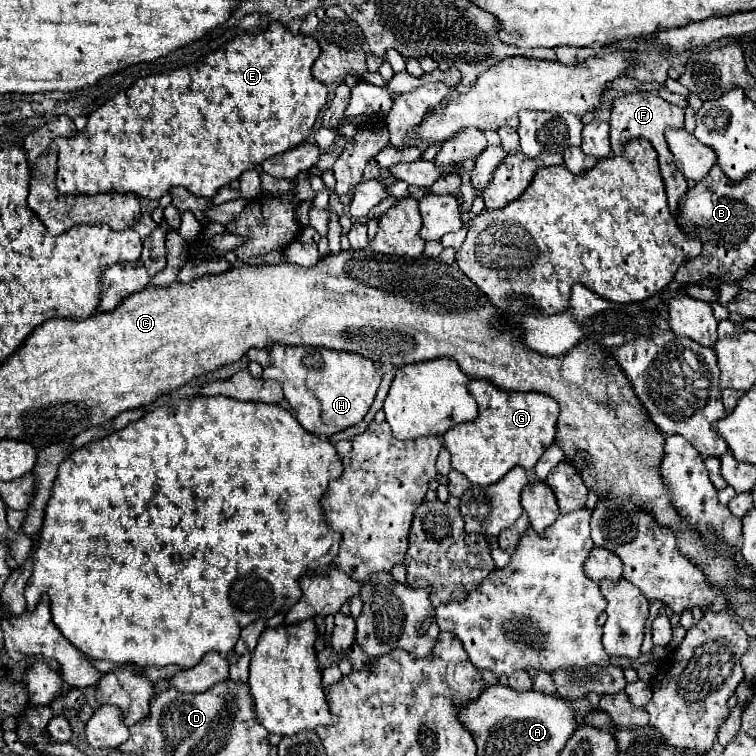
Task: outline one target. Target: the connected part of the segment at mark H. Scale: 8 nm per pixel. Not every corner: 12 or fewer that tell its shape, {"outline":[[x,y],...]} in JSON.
{"outline":[[275,343],[265,379],[319,437],[357,425],[383,375],[359,353]]}

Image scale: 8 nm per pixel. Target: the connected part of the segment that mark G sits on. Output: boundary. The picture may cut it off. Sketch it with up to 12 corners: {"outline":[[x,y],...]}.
{"outline":[[473,379],[473,423],[443,435],[481,487],[531,471],[555,441],[557,401]]}

